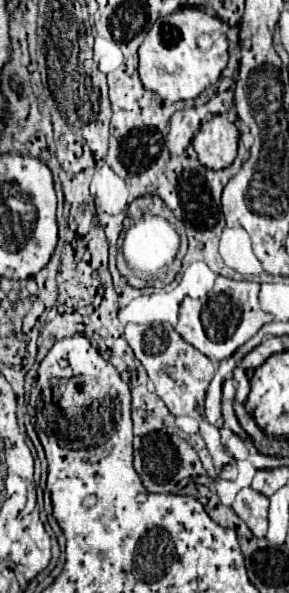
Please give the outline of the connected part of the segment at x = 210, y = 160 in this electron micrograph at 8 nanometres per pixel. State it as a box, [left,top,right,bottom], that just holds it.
[193,115,237,169]

